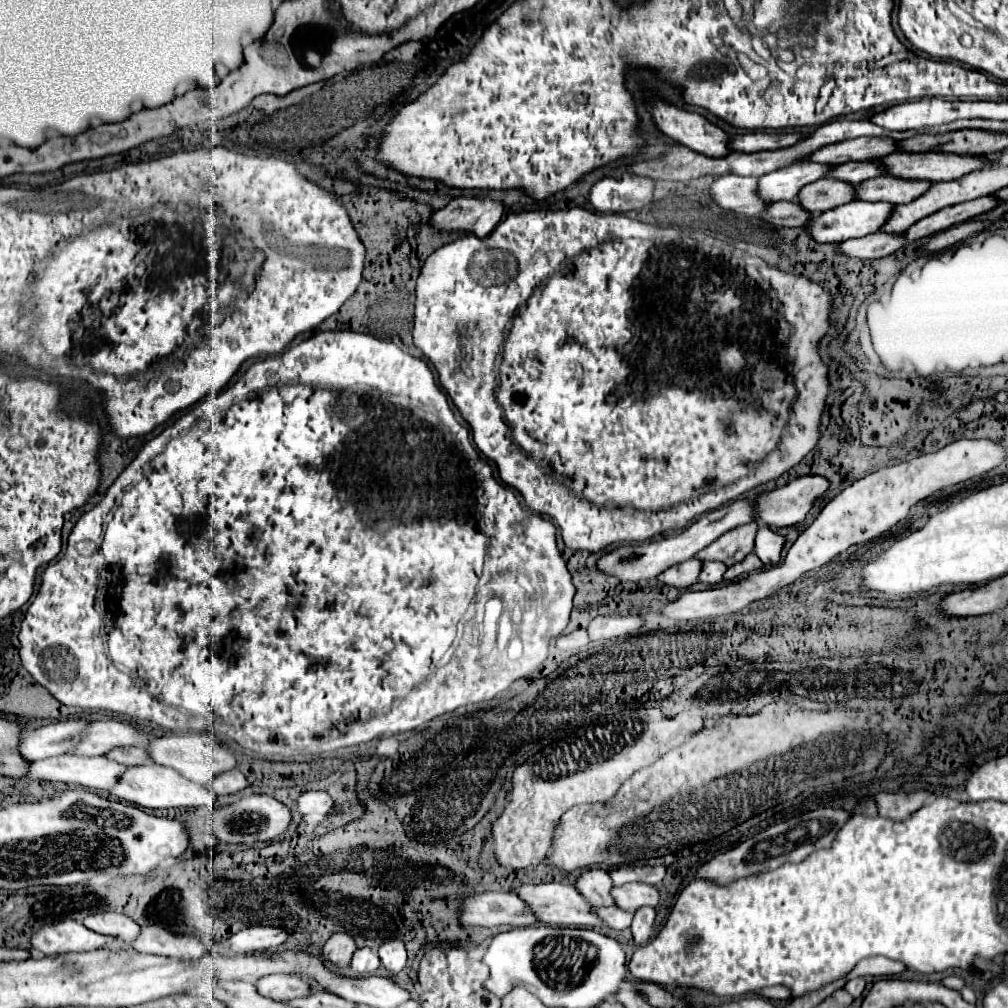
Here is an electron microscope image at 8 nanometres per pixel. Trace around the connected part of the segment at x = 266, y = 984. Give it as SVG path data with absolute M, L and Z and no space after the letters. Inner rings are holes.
M269 974L267 978L259 978L259 982L255 982L255 988L259 990L259 994L277 1002L311 994L309 984L291 974Z

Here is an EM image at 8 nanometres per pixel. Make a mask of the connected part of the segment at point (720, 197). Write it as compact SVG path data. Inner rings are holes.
M721 174L707 188L707 194L723 210L743 216L757 216L767 204L755 196L755 184L757 178Z

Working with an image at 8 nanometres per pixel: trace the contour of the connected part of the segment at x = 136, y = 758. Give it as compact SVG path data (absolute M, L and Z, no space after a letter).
M129 746L129 748L119 748L119 750L111 750L111 754L105 754L107 758L111 758L113 762L125 764L125 766L137 766L137 764L145 764L149 762L147 752L139 746Z

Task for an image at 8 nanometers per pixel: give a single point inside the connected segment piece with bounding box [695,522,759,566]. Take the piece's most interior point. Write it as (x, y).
(732, 547)

